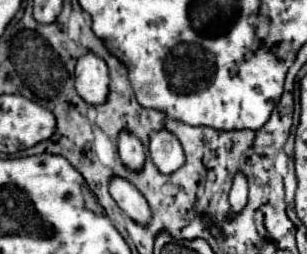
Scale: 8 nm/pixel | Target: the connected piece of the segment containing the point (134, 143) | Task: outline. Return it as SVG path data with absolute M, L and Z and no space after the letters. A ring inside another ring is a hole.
M123 132L119 136L119 156L127 170L141 170L145 164L145 148L139 138Z

